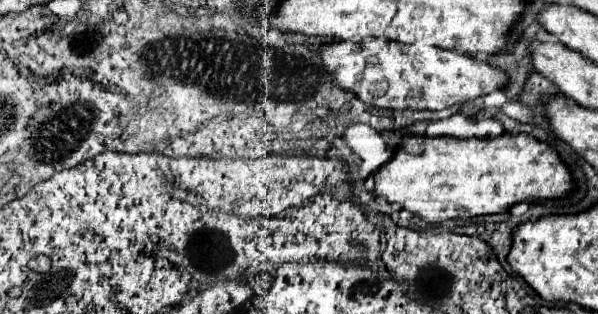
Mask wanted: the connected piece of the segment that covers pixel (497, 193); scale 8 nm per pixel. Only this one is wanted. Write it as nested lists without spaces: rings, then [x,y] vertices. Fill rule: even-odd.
[[[502,134],[498,138],[468,138],[468,140],[458,140],[458,138],[426,138],[426,136],[406,136],[404,142],[400,144],[400,148],[396,150],[396,156],[384,164],[378,172],[374,172],[376,176],[376,188],[374,194],[386,198],[390,204],[400,204],[406,210],[418,214],[422,220],[436,224],[436,222],[444,222],[444,220],[452,220],[452,218],[474,218],[474,216],[482,216],[482,214],[502,214],[508,212],[512,206],[520,204],[520,202],[534,202],[534,200],[552,200],[552,198],[564,198],[574,190],[574,176],[570,174],[568,166],[560,160],[560,156],[546,144],[536,140],[534,136],[528,134]]]

